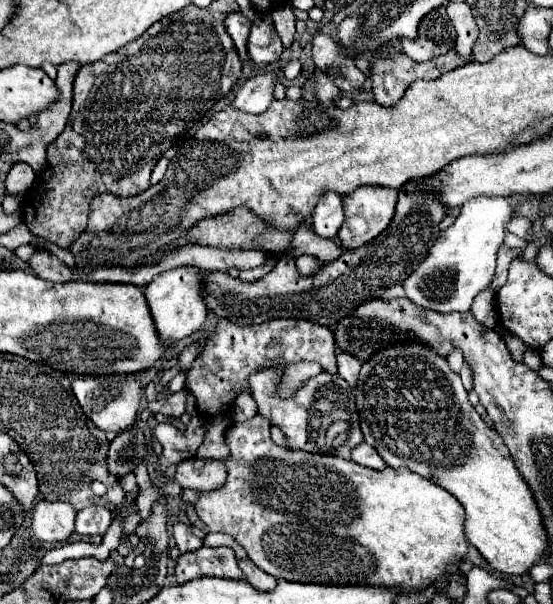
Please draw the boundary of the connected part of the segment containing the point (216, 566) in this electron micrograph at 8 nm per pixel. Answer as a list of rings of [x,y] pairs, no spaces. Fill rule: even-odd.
[[[201,547],[179,557],[175,569],[177,583],[187,583],[197,577],[221,577],[221,579],[243,579],[243,571],[237,565],[231,547]]]

